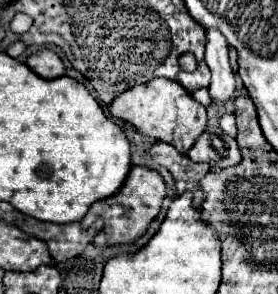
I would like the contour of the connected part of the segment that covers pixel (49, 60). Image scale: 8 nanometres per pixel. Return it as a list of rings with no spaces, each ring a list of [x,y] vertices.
[[[38,50],[32,56],[28,56],[26,66],[32,68],[40,78],[58,78],[64,76],[64,64],[52,50]]]

